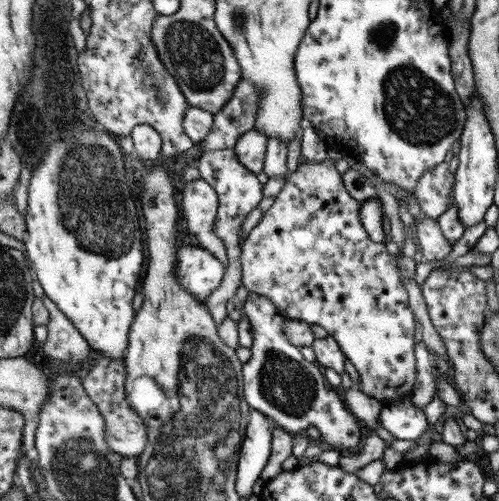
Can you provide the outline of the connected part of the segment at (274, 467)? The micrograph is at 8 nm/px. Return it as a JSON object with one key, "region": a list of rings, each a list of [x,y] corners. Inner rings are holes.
{"region":[[[267,418],[273,428],[273,449],[270,461],[264,469],[261,478],[264,482],[268,482],[273,478],[276,478],[280,473],[283,472],[282,464],[293,456],[294,436],[287,430],[284,430],[273,418]]]}

